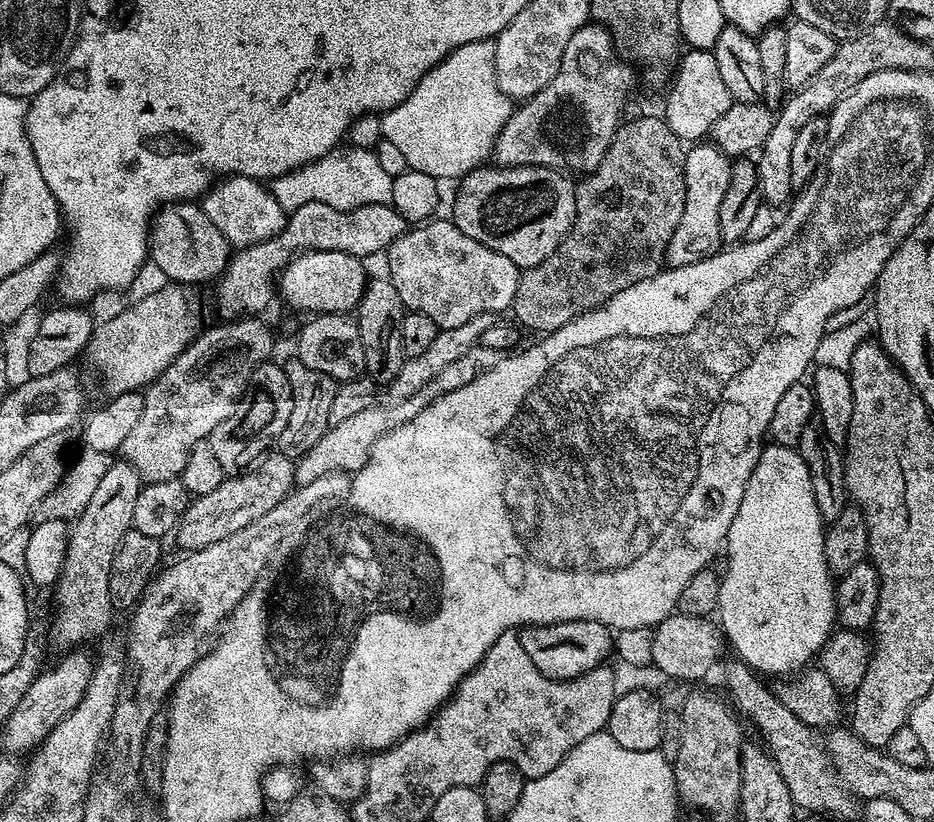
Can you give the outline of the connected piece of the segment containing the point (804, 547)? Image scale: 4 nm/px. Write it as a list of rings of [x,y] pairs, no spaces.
[[[773,442],[761,447],[760,457],[754,466],[754,474],[750,474],[750,478],[746,482],[746,494],[742,494],[742,506],[738,506],[738,514],[734,514],[734,522],[730,522],[730,530],[726,541],[728,568],[723,572],[720,582],[720,606],[718,609],[718,617],[720,616],[718,624],[722,629],[725,641],[730,645],[730,648],[736,651],[733,653],[757,674],[763,674],[765,677],[780,676],[776,678],[784,678],[789,674],[801,671],[805,666],[813,663],[820,647],[828,641],[828,637],[834,631],[834,625],[837,623],[836,590],[834,576],[833,573],[828,571],[828,563],[824,553],[825,531],[826,521],[820,517],[818,502],[814,502],[814,486],[810,486],[810,470],[806,470],[806,462],[801,458],[799,451],[795,447]]]

